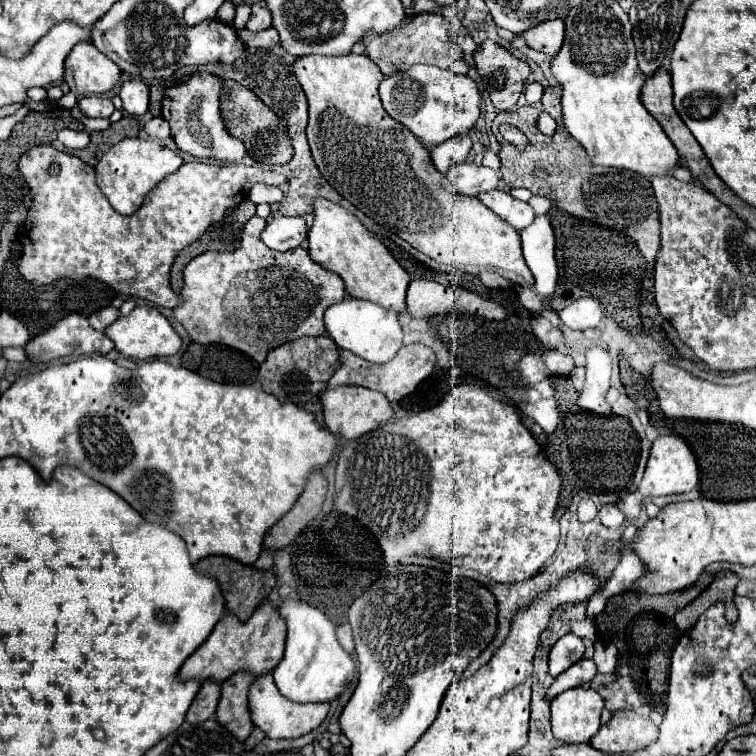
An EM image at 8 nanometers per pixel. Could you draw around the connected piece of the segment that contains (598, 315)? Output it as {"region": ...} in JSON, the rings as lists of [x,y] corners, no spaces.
{"region":[[[580,297],[578,301],[574,301],[572,305],[568,305],[566,309],[558,311],[558,317],[562,319],[564,325],[568,325],[570,329],[578,329],[584,331],[588,327],[596,327],[602,319],[602,309],[598,299],[594,297]]]}

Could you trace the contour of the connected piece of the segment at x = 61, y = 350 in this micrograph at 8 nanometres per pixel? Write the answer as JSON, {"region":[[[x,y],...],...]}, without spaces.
{"region":[[[70,313],[62,319],[58,319],[50,329],[46,329],[44,333],[32,337],[30,345],[24,347],[28,353],[30,361],[36,363],[48,363],[52,359],[58,357],[78,357],[78,355],[90,355],[90,353],[100,353],[100,355],[108,355],[114,349],[114,343],[102,333],[90,327],[88,319],[80,313]]]}

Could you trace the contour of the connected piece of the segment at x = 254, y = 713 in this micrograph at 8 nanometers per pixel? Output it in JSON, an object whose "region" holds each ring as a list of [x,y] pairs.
{"region":[[[272,673],[256,677],[254,685],[250,685],[250,719],[254,721],[256,727],[260,727],[272,739],[294,739],[294,737],[302,737],[302,735],[310,733],[312,729],[316,729],[324,721],[328,709],[330,709],[328,703],[306,705],[306,703],[288,701],[276,689]]]}

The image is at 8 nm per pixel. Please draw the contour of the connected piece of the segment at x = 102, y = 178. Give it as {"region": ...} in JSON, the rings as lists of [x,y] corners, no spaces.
{"region":[[[138,137],[124,139],[102,155],[100,163],[96,165],[96,183],[120,215],[130,215],[140,209],[148,191],[154,189],[154,185],[158,185],[166,175],[174,173],[182,163],[182,157],[160,141]]]}

